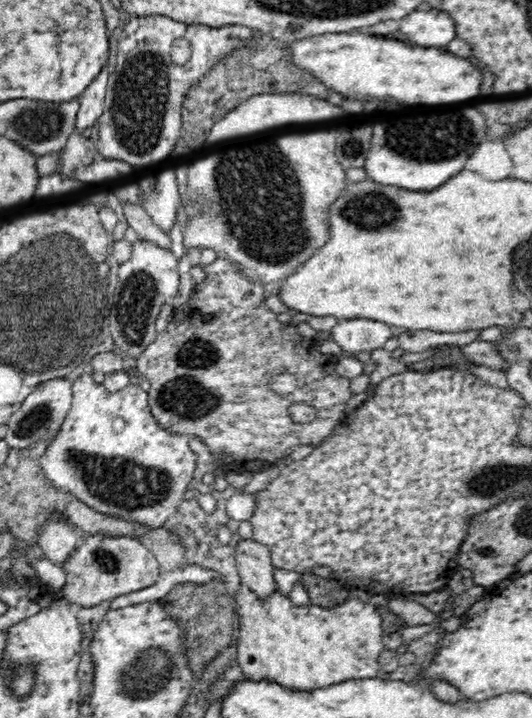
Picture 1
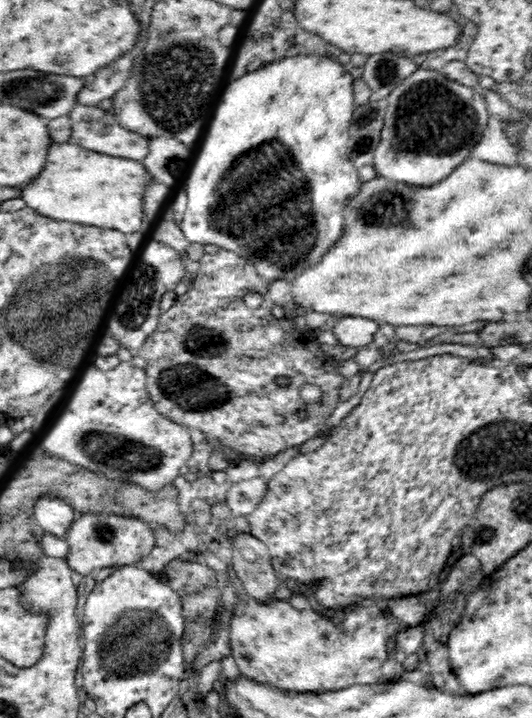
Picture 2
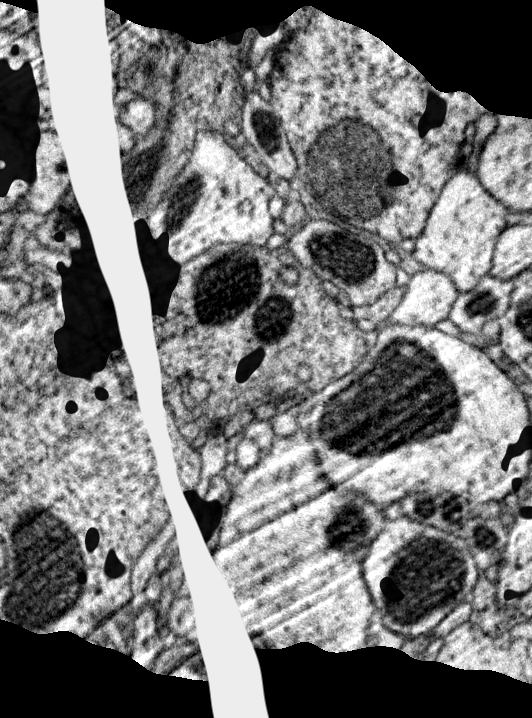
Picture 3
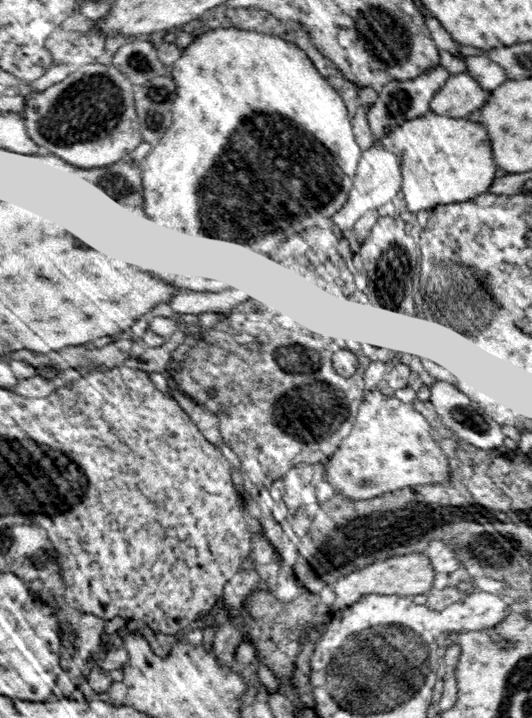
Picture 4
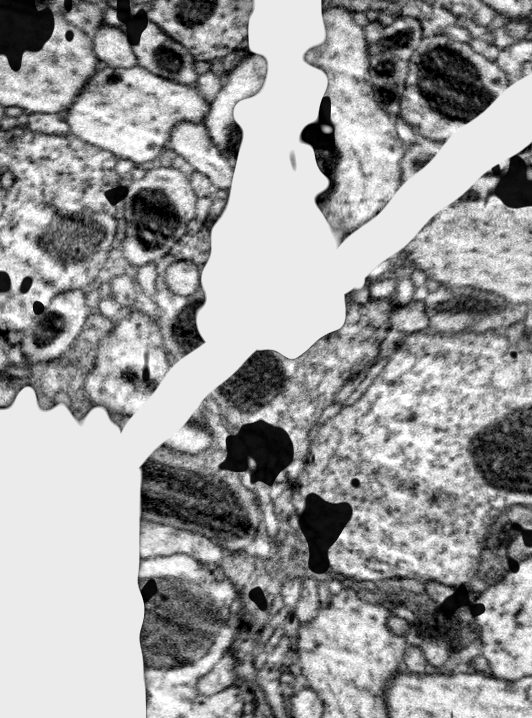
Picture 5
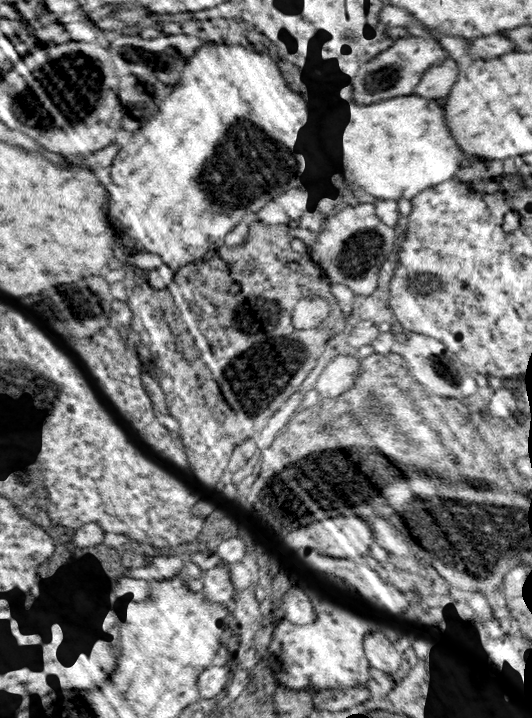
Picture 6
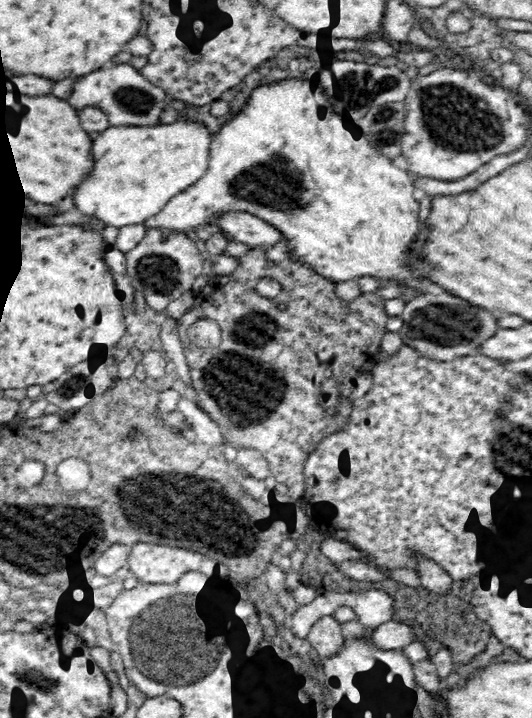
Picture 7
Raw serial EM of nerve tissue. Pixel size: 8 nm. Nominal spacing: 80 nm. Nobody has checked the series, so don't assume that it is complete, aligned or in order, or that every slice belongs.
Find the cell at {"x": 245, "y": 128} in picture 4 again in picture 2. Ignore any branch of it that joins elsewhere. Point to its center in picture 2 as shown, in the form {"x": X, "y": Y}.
{"x": 271, "y": 174}

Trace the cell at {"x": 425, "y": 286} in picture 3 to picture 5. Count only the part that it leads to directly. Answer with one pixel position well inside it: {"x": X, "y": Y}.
{"x": 190, "y": 141}

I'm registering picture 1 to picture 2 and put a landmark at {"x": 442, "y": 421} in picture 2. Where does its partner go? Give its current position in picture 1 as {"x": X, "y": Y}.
{"x": 449, "y": 444}

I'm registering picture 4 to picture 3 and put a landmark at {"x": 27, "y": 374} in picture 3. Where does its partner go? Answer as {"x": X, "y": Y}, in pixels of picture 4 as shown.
{"x": 193, "y": 533}

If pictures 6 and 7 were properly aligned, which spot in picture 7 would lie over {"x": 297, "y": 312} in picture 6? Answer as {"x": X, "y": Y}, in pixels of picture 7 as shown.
{"x": 212, "y": 330}

